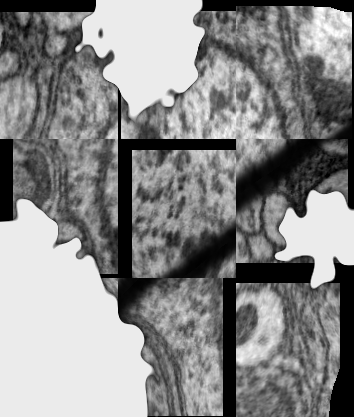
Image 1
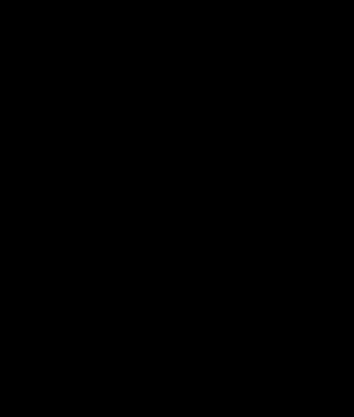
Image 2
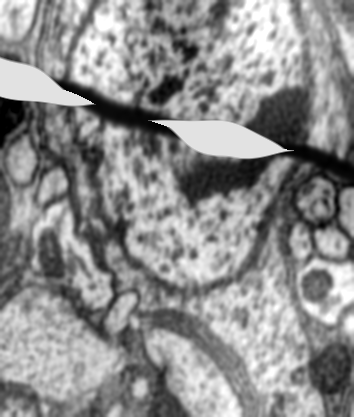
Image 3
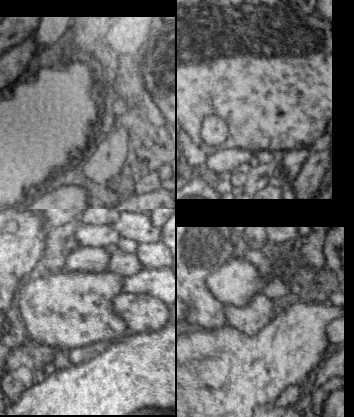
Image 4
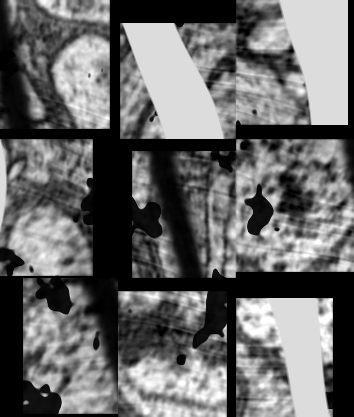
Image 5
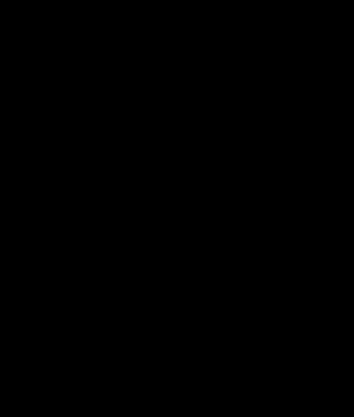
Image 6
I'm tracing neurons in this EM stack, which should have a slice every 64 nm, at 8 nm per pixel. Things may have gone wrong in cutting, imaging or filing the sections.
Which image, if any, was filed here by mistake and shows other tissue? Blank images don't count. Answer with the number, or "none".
4

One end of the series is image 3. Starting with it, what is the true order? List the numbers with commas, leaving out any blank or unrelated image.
3, 1, 5

